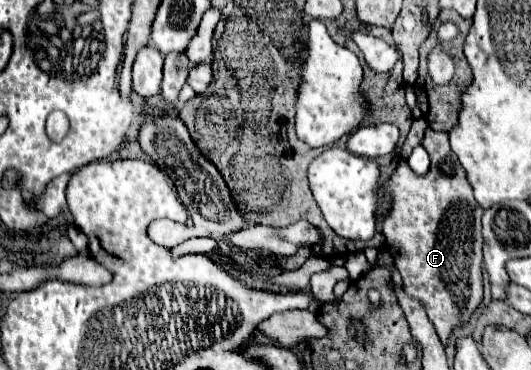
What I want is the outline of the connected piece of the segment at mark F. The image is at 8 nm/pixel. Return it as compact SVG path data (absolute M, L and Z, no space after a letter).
M426 129L422 147L430 155L430 171L422 177L410 171L406 161L400 161L396 171L390 175L384 191L390 195L390 209L382 221L382 233L386 237L386 249L394 257L394 265L404 279L406 295L418 299L434 325L442 345L448 345L450 333L456 327L470 323L472 313L482 303L482 213L484 209L476 203L472 187L466 179L466 171L460 165L456 153L450 149L448 133Z

